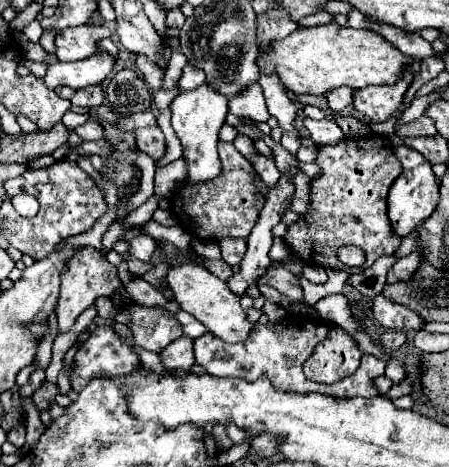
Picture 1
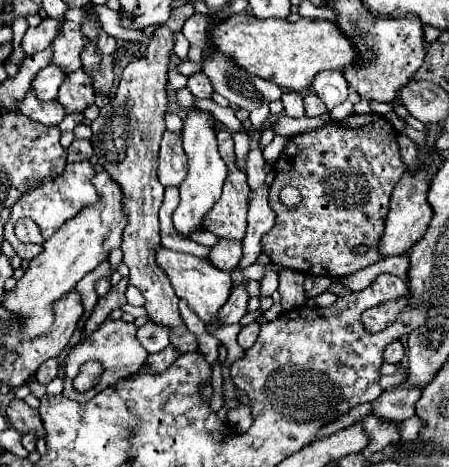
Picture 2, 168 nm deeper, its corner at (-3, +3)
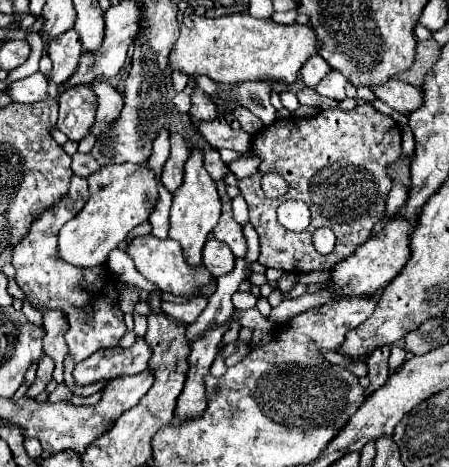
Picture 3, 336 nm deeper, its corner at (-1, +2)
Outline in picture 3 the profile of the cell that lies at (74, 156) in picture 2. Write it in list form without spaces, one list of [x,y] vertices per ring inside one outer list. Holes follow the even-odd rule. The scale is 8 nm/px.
[[[75,153],[75,155],[73,155],[71,169],[73,169],[73,173],[79,175],[79,177],[89,177],[91,173],[95,173],[95,171],[99,169],[99,165],[97,165],[97,161],[95,161],[91,155]]]

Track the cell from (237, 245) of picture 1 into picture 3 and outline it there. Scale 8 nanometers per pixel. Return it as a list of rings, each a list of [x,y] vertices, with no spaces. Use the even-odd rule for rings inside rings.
[[[209,239],[203,247],[203,265],[217,279],[217,277],[233,271],[235,257],[233,257],[231,249],[227,249],[225,243],[221,243],[217,239]]]

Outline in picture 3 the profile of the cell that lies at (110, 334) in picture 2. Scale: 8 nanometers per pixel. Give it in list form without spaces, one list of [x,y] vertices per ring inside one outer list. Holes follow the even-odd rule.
[[[75,175],[71,179],[69,193],[55,207],[47,209],[33,221],[29,235],[13,249],[13,261],[11,261],[17,271],[15,281],[33,307],[37,307],[39,311],[49,311],[49,309],[63,311],[63,317],[67,319],[67,325],[69,325],[65,333],[65,341],[69,347],[69,353],[65,357],[65,383],[75,395],[83,395],[83,397],[95,393],[97,387],[77,385],[75,379],[71,377],[73,367],[99,349],[117,347],[119,339],[125,335],[125,329],[127,329],[123,315],[117,313],[119,289],[115,285],[113,275],[107,271],[107,267],[101,265],[97,269],[81,269],[57,257],[57,233],[61,225],[73,219],[85,207],[87,199],[89,199],[87,181]]]

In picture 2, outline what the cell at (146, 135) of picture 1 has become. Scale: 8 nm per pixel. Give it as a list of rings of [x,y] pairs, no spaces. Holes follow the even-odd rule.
[[[165,130],[161,148],[159,148],[159,182],[163,186],[179,186],[181,180],[187,176],[187,156],[181,148],[181,138],[175,132]]]

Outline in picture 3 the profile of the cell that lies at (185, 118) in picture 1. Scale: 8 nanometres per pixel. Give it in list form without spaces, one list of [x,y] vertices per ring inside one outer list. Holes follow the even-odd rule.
[[[195,149],[189,155],[187,163],[185,163],[183,185],[181,185],[181,189],[173,197],[173,205],[171,205],[171,229],[169,229],[169,237],[181,243],[185,259],[189,261],[189,265],[193,265],[193,267],[201,265],[203,245],[207,241],[207,235],[217,225],[219,213],[221,213],[221,201],[219,201],[219,195],[217,195],[215,181],[203,169],[203,151]]]

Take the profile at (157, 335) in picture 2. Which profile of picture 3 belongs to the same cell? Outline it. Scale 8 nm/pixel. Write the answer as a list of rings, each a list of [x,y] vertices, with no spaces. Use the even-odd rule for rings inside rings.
[[[137,339],[129,349],[101,349],[97,353],[93,353],[91,357],[87,357],[85,361],[81,361],[73,371],[73,377],[79,385],[89,385],[101,379],[111,379],[111,377],[119,377],[119,375],[133,375],[133,373],[141,373],[147,369],[147,361],[151,359],[151,347],[147,345],[147,341]]]

